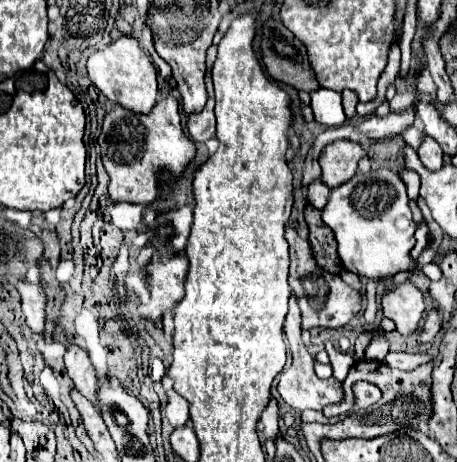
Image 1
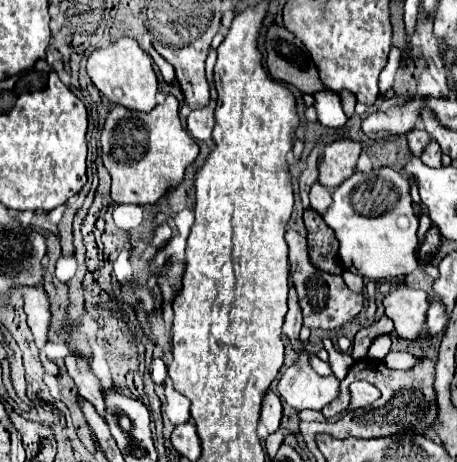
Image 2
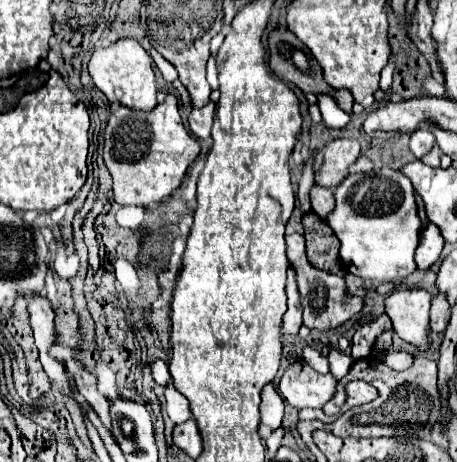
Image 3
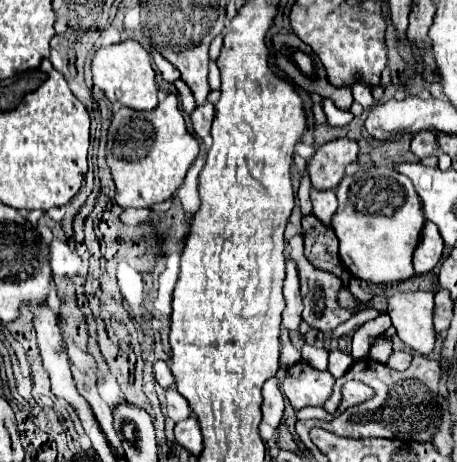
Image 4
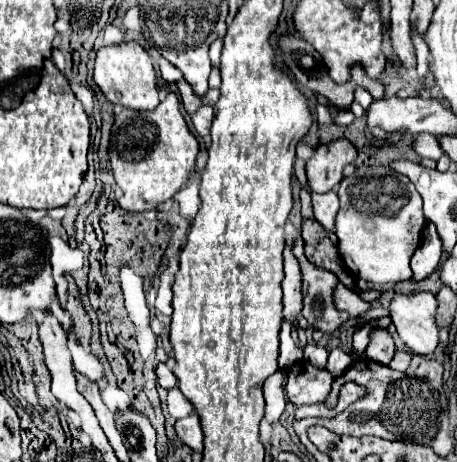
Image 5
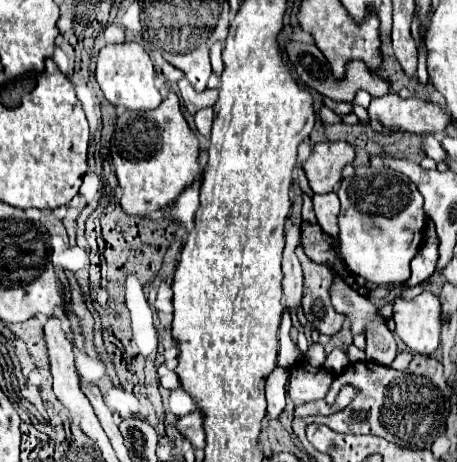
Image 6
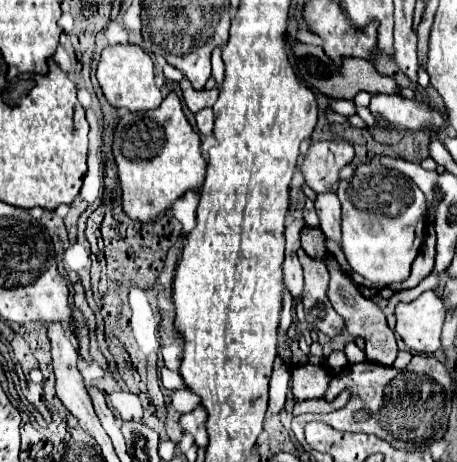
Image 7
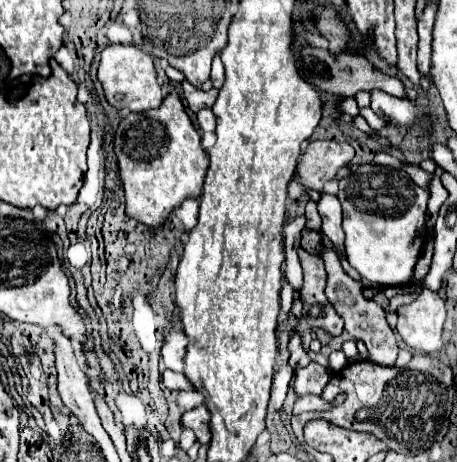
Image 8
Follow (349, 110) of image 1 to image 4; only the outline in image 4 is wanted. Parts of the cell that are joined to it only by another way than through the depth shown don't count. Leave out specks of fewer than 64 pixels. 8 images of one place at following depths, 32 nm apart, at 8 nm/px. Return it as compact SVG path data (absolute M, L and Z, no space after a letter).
M280 32L274 36L274 52L278 56L280 70L298 86L308 92L316 92L330 98L340 110L350 110L352 90L350 86L334 86L328 82L320 58L312 54L312 48L304 44L296 34Z

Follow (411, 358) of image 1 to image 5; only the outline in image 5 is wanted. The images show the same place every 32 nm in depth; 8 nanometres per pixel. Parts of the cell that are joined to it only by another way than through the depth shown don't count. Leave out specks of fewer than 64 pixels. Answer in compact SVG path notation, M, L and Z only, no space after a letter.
M396 352L396 356L390 362L390 368L394 368L394 370L406 370L408 364L410 364L410 358L412 358L410 352Z

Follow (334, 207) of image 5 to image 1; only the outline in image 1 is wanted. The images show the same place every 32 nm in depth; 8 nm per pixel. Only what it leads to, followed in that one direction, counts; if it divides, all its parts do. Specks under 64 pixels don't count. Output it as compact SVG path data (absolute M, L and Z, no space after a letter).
M316 180L308 186L308 200L316 210L322 210L324 204L328 204L328 196L330 196L330 190L326 188L324 182Z

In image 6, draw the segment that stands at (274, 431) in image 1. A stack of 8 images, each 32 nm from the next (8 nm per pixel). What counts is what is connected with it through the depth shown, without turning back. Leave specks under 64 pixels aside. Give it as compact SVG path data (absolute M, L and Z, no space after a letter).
M276 368L268 376L266 384L266 400L268 400L268 418L278 418L286 406L286 386L288 386L288 370Z

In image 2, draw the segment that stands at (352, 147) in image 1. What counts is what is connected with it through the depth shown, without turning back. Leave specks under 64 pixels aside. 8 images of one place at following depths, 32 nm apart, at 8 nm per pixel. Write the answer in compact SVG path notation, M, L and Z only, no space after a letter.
M338 138L332 144L326 144L320 154L318 182L330 190L340 186L348 176L352 176L360 152L360 142L350 138Z

